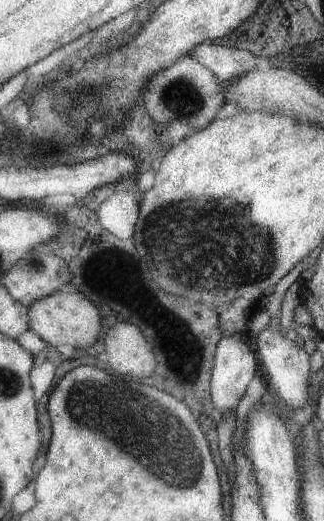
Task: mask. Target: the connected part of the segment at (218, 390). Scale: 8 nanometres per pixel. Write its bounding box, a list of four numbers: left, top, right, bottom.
[211,333,258,415]

